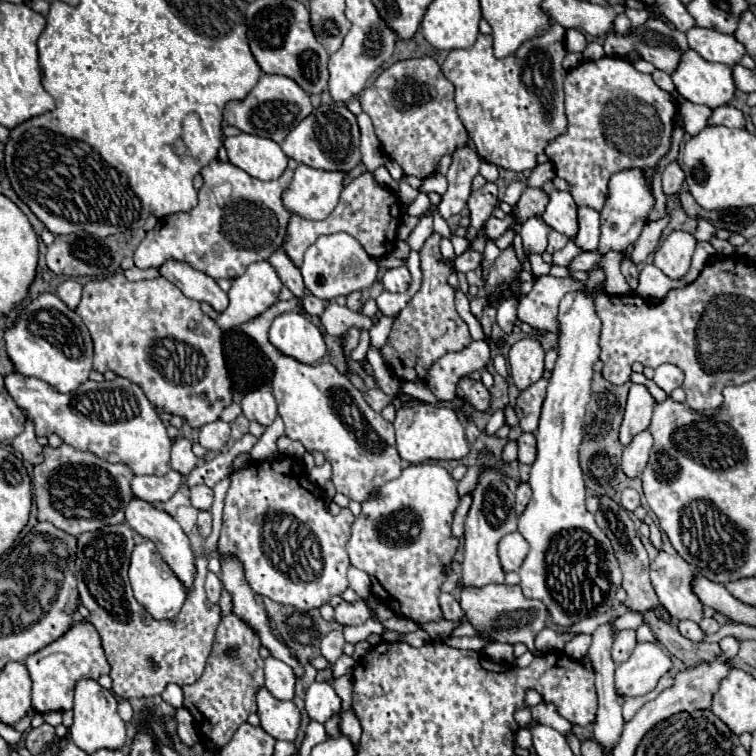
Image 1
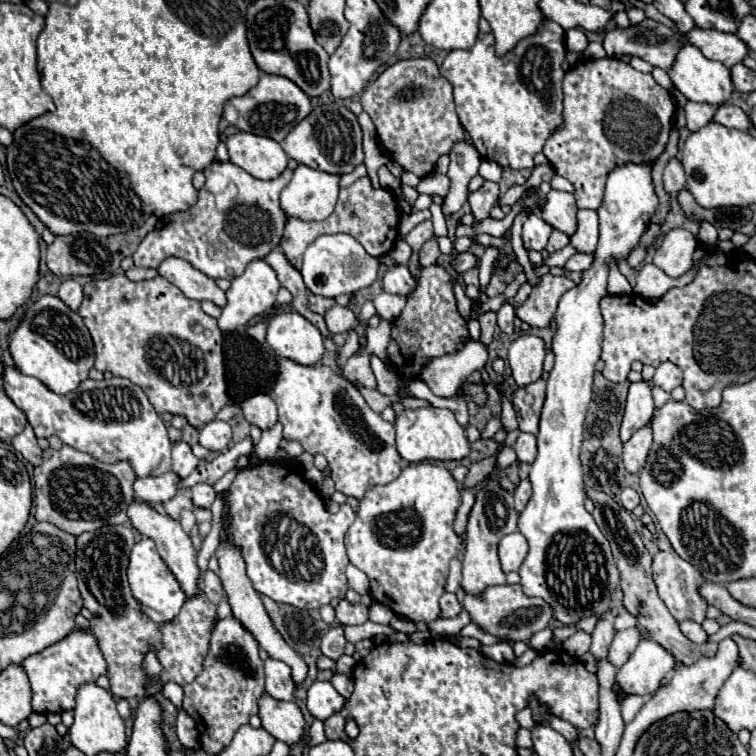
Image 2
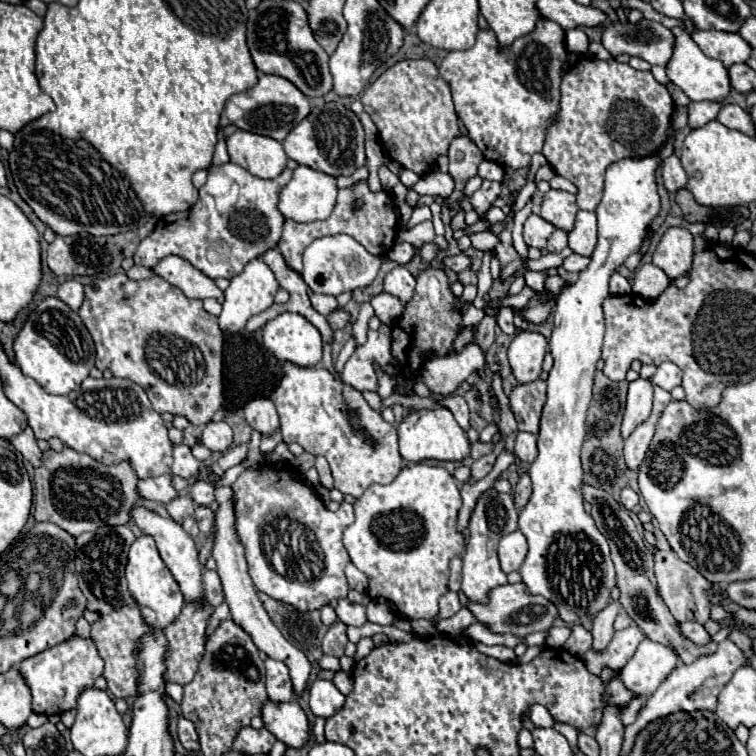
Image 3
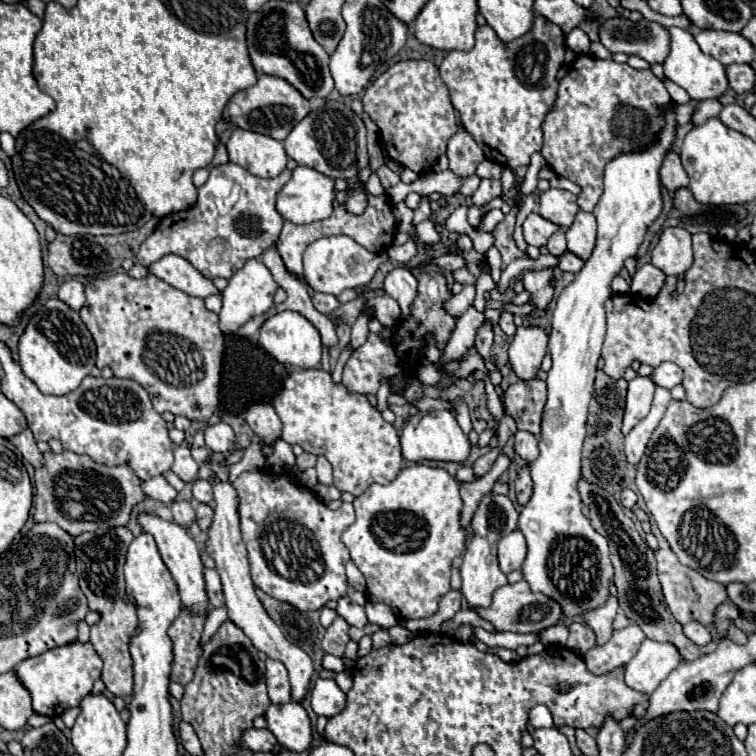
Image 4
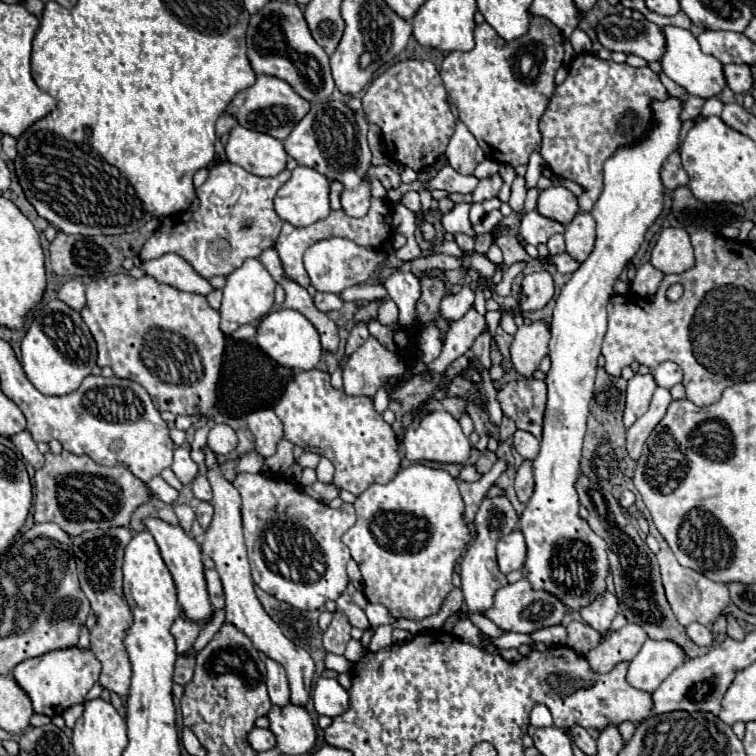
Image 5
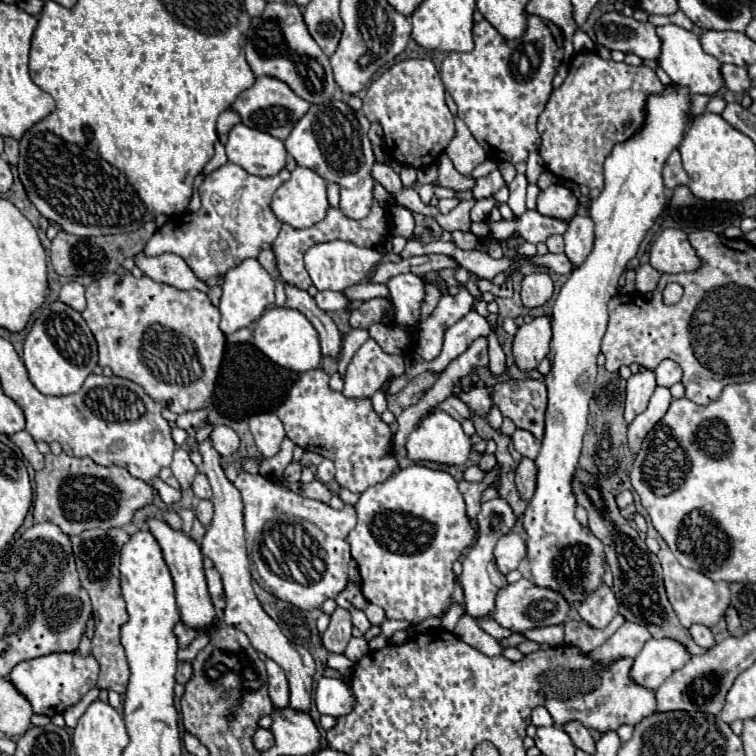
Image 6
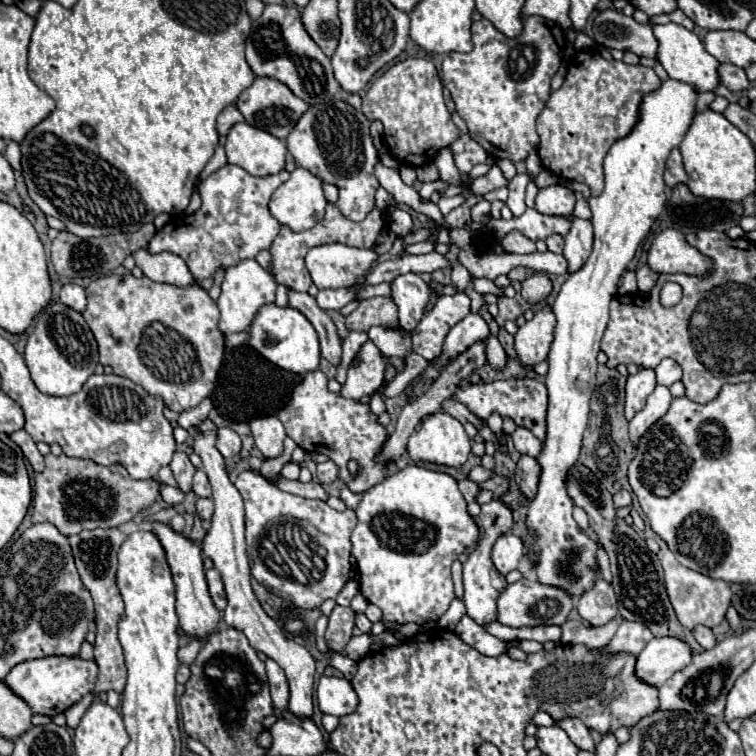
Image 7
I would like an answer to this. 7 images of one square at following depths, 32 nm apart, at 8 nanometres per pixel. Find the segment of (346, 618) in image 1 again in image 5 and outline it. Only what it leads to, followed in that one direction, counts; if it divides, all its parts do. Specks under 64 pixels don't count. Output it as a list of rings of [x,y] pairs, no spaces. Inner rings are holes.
[[[342,594],[342,596],[336,600],[336,604],[338,604],[336,610],[342,612],[352,626],[356,626],[356,628],[360,628],[360,630],[366,630],[366,628],[370,626],[370,624],[368,624],[368,618],[366,618],[366,614],[364,614],[364,610],[352,602],[350,594]]]

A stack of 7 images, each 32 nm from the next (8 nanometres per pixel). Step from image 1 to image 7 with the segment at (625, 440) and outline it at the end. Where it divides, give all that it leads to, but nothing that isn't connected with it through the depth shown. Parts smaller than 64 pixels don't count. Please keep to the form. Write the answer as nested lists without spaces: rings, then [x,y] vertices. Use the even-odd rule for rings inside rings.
[[[640,368],[638,374],[628,376],[626,382],[626,420],[632,420],[644,406],[656,388],[656,376],[650,368]]]

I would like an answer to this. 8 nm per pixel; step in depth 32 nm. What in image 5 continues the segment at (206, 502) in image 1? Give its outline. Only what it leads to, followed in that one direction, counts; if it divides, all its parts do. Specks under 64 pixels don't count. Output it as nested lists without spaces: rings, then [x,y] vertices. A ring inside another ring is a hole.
[[[198,476],[194,482],[192,482],[192,492],[198,500],[202,502],[212,502],[212,488],[210,488],[210,482],[204,478],[204,476]]]

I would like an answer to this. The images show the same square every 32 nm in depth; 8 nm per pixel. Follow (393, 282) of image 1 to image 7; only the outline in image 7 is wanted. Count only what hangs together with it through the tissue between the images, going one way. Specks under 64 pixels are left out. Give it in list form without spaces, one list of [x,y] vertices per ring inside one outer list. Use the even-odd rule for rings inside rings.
[[[402,274],[390,282],[392,300],[398,306],[398,324],[402,330],[412,332],[428,304],[430,286],[418,274]]]

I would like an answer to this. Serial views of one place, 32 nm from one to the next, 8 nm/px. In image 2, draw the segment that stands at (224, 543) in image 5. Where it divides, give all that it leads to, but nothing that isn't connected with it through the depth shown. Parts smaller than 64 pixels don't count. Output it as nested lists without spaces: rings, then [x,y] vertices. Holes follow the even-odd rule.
[[[220,544],[218,550],[216,550],[216,558],[218,558],[218,564],[220,564],[220,580],[222,580],[222,586],[224,586],[224,592],[230,600],[230,606],[232,606],[232,614],[256,636],[260,648],[264,648],[270,658],[276,658],[276,660],[282,660],[286,662],[290,668],[292,668],[292,676],[294,676],[294,682],[296,684],[302,684],[302,680],[306,678],[306,672],[308,672],[308,666],[306,662],[284,642],[284,638],[276,632],[272,620],[268,618],[266,610],[264,610],[264,604],[260,600],[260,594],[252,588],[248,576],[246,576],[246,566],[244,566],[244,560],[240,556],[240,550],[234,548],[232,544]]]

